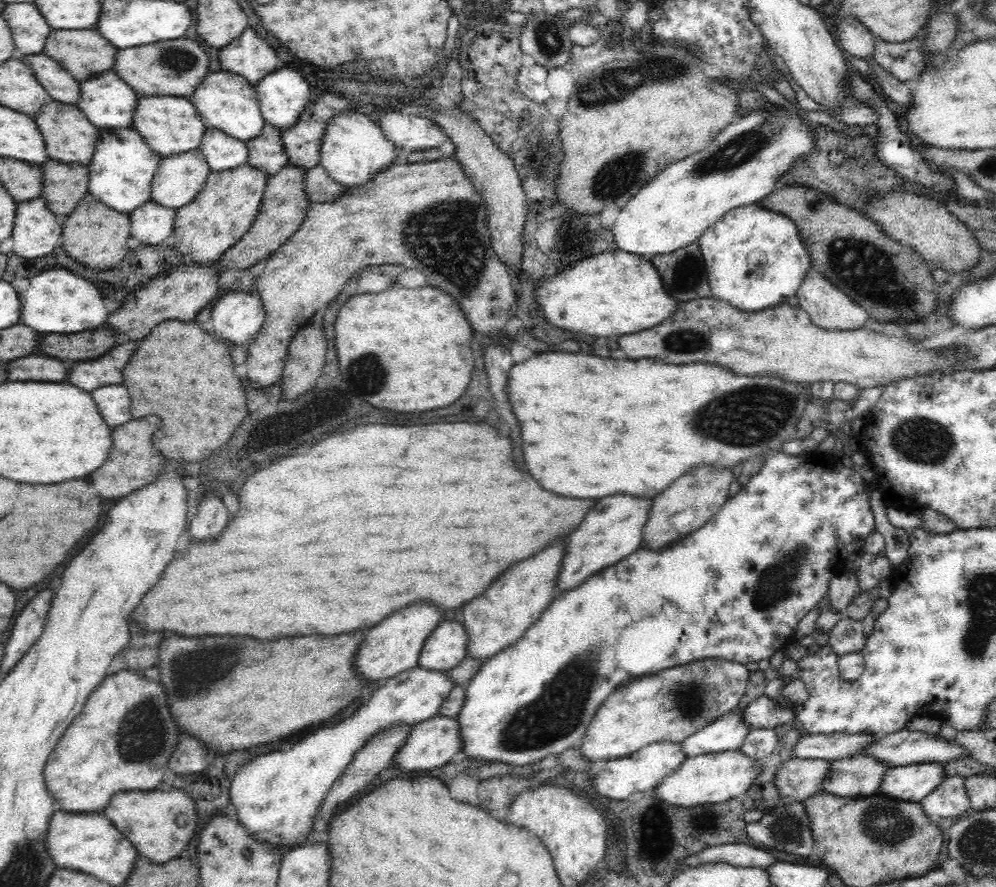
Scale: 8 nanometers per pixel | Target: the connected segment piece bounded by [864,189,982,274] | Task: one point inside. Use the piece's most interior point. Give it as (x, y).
(925, 224)

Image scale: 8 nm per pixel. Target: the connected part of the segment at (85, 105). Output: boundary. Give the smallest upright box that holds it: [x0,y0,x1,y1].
[78,70,138,129]

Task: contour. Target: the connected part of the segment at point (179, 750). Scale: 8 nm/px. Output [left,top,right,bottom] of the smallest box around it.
[170,738,208,774]

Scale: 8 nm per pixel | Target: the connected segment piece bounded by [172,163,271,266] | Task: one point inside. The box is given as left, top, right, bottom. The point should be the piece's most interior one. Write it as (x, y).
(224, 210)

